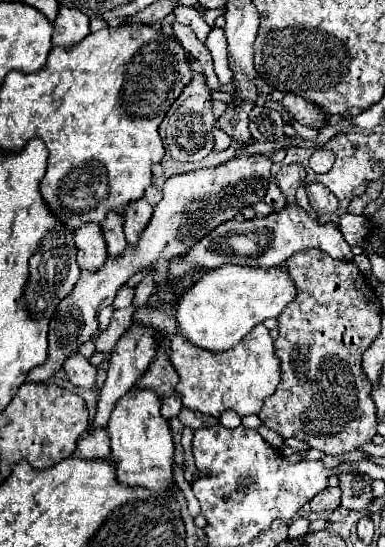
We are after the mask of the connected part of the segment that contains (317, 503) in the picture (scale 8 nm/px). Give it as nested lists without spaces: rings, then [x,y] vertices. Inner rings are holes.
[[[327,486],[323,492],[315,494],[315,496],[309,500],[309,508],[311,508],[313,512],[323,512],[323,510],[331,512],[331,510],[339,508],[339,500],[341,500],[341,488],[339,488],[339,486],[335,486],[335,488]]]

